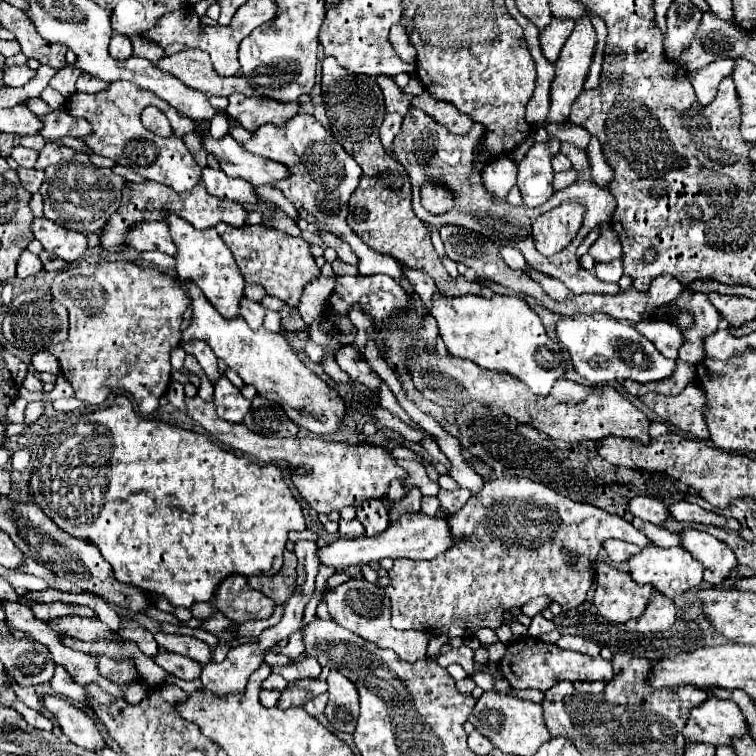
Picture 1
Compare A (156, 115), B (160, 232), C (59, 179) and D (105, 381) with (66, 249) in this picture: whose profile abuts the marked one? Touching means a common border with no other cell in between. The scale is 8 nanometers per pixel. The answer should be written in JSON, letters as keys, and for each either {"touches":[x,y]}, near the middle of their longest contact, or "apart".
{"A":"apart","B":"apart","C":{"touches":[65,227]},"D":{"touches":[77,259]}}

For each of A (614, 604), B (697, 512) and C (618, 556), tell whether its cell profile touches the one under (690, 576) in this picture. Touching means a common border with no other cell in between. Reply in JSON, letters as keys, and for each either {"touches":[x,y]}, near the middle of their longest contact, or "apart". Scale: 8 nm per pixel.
{"A":{"touches":[641,584]},"B":"apart","C":{"touches":[633,555]}}

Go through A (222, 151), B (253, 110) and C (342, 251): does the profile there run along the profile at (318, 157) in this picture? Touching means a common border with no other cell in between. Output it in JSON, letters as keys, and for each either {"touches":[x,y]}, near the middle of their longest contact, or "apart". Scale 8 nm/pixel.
{"A":{"touches":[262,157]},"B":{"touches":[262,125]},"C":{"touches":[343,240]}}

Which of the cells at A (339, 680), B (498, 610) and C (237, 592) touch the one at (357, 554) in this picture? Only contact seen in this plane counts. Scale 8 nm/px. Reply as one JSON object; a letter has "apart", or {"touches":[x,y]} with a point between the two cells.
{"A":"apart","B":{"touches":[437,555]},"C":"apart"}

